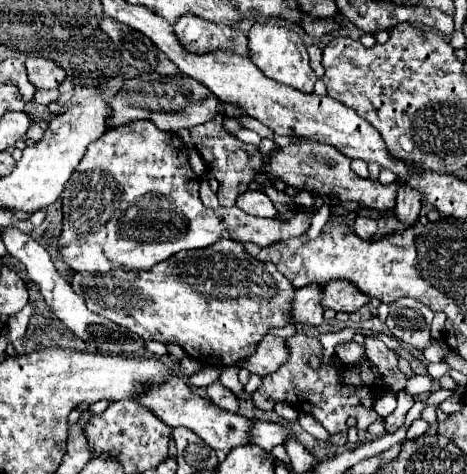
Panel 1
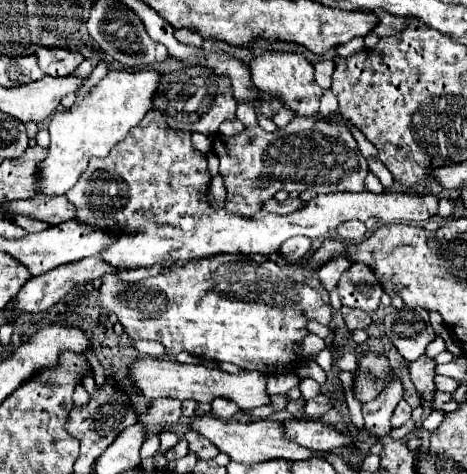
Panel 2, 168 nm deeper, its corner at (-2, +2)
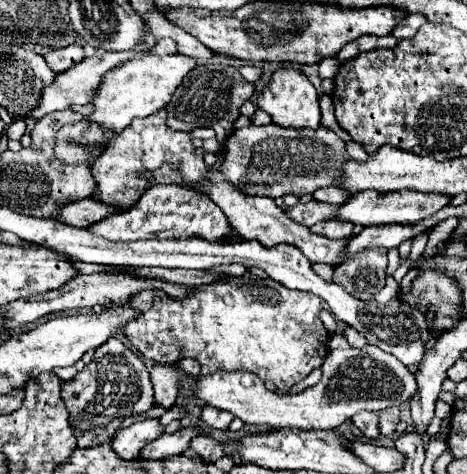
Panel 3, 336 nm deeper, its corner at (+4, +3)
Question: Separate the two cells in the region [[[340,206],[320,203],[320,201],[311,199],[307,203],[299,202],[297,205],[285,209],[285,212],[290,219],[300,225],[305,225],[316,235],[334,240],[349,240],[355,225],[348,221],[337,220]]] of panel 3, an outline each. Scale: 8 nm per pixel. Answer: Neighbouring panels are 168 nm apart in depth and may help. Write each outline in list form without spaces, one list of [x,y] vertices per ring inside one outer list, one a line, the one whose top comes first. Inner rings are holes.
[[[311,199],[307,203],[297,203],[293,207],[285,209],[286,215],[306,227],[313,227],[319,222],[329,222],[337,220],[341,205],[330,205],[329,203],[320,203]]]
[[[331,220],[329,222],[319,222],[316,223],[313,227],[309,227],[312,233],[316,235],[322,235],[328,239],[347,239],[351,238],[352,236],[352,229],[354,229],[352,223],[348,221],[341,221],[341,220]]]

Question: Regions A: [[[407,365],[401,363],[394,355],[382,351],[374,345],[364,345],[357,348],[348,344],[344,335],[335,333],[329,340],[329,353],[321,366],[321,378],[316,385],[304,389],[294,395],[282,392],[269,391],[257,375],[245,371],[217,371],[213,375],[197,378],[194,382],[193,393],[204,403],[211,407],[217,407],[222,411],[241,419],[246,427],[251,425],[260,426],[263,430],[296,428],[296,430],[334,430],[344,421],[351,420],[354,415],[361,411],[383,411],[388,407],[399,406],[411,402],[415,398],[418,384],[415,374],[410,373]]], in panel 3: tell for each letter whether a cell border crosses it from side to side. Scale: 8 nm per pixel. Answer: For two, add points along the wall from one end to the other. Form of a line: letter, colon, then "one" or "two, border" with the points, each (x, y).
A: one

